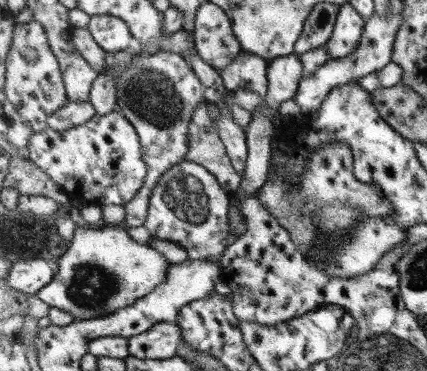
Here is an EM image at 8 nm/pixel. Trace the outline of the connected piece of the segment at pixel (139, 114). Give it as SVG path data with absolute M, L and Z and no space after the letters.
M161 51L154 55L137 55L128 69L119 77L117 82L117 100L121 112L127 115L128 119L136 127L140 135L140 141L144 147L144 159L148 163L148 176L143 188L136 194L132 201L129 201L126 208L126 227L140 227L148 220L148 210L151 204L152 194L156 188L159 179L172 168L173 165L179 165L183 162L189 152L189 129L191 121L195 116L199 105L205 101L204 84L201 83L193 67L187 62L187 59L176 52Z

